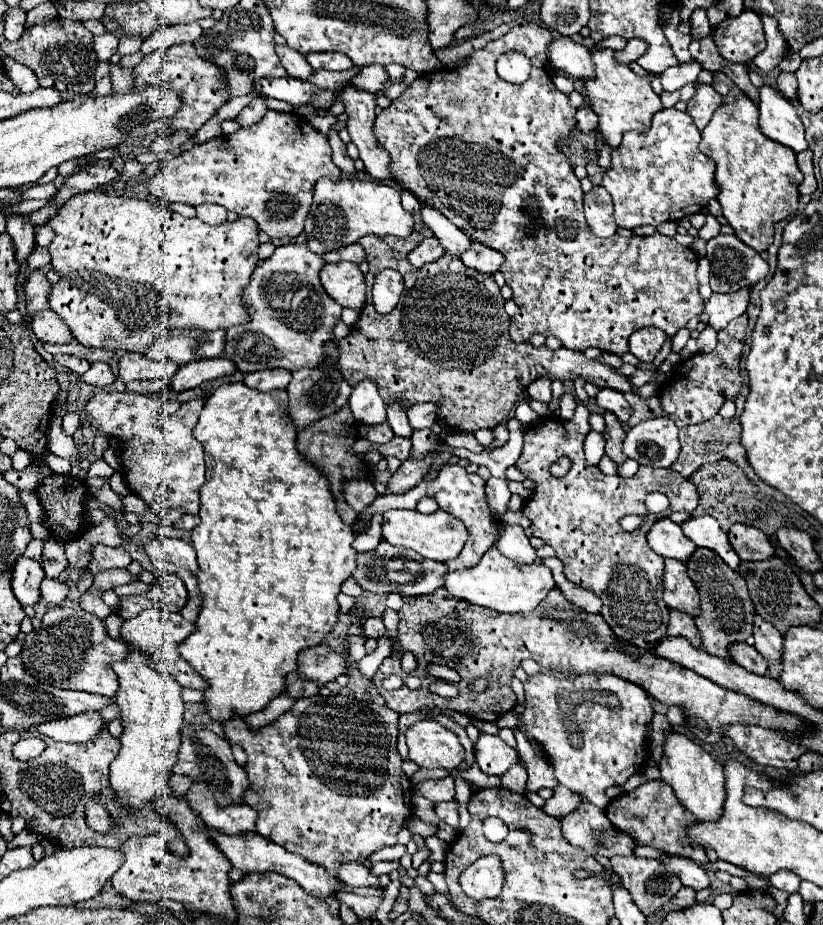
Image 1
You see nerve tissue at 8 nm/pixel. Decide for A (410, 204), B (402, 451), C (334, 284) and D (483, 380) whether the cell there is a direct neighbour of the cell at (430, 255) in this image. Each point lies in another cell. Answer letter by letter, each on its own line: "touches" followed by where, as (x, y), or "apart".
A: apart
B: apart
C: apart
D: touches (410, 251)

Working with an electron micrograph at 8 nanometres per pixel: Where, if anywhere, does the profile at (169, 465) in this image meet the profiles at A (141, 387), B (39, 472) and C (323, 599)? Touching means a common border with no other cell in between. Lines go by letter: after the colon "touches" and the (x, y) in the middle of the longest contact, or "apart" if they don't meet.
A: touches (142, 393)
B: apart
C: touches (203, 454)

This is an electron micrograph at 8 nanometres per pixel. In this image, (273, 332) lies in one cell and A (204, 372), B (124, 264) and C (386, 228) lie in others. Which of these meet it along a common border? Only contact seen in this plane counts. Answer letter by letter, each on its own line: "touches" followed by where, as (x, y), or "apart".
A: touches (231, 360)
B: touches (243, 300)
C: touches (312, 250)

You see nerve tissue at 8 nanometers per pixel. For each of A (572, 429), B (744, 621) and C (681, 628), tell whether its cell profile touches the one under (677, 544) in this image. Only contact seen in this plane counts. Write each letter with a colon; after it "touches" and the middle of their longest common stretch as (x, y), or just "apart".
A: touches (648, 542)
B: touches (690, 556)
C: apart

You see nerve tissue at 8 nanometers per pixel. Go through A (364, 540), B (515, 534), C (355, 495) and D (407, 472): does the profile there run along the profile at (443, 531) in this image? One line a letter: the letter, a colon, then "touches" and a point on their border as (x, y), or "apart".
A: touches (382, 527)
B: apart
C: apart
D: apart

